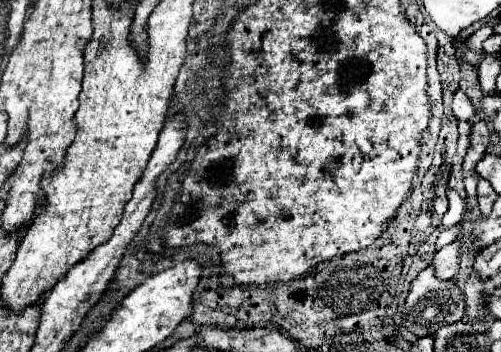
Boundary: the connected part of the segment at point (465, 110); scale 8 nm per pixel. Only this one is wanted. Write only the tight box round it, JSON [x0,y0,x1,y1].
[453,89,475,121]

